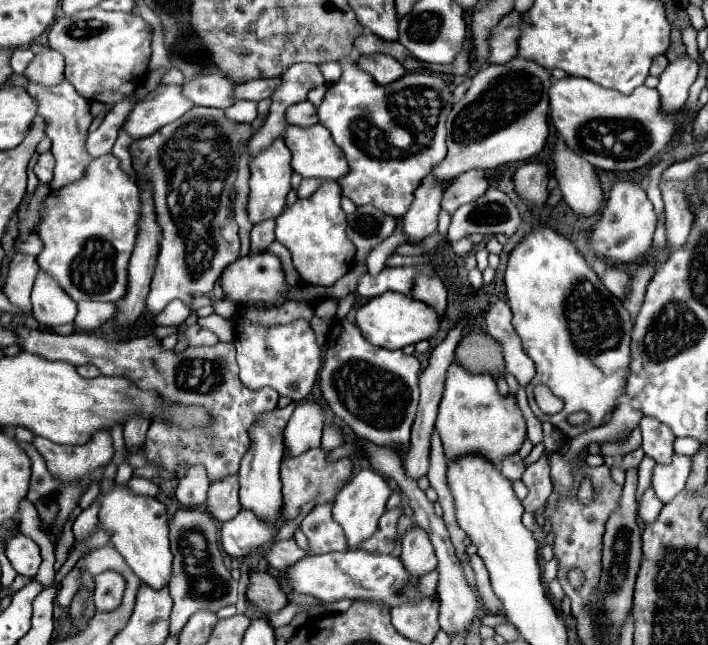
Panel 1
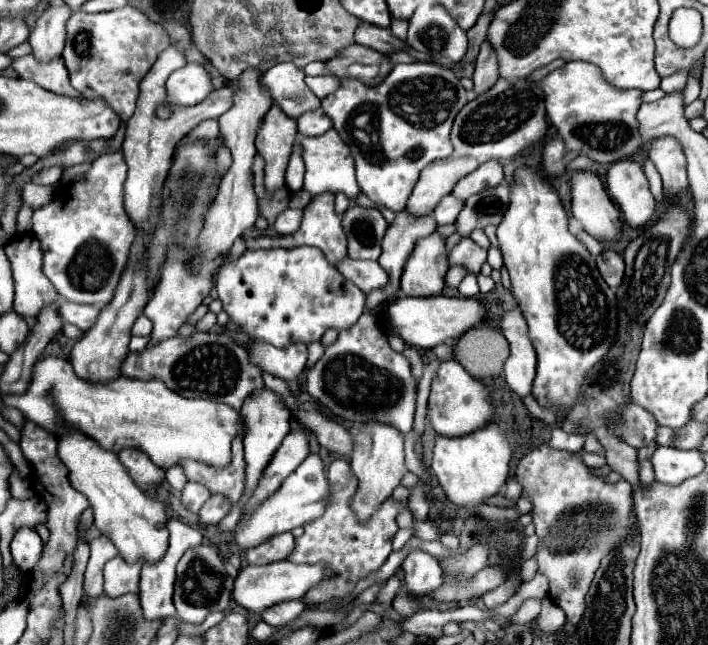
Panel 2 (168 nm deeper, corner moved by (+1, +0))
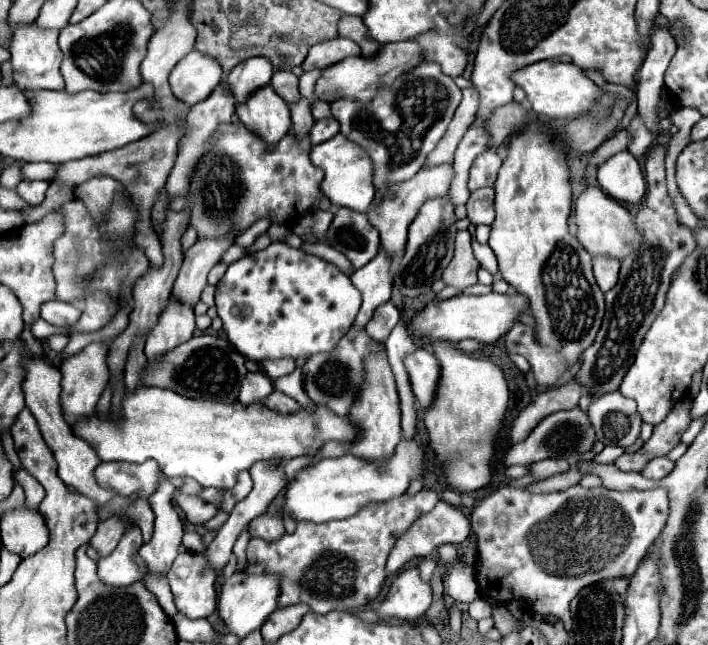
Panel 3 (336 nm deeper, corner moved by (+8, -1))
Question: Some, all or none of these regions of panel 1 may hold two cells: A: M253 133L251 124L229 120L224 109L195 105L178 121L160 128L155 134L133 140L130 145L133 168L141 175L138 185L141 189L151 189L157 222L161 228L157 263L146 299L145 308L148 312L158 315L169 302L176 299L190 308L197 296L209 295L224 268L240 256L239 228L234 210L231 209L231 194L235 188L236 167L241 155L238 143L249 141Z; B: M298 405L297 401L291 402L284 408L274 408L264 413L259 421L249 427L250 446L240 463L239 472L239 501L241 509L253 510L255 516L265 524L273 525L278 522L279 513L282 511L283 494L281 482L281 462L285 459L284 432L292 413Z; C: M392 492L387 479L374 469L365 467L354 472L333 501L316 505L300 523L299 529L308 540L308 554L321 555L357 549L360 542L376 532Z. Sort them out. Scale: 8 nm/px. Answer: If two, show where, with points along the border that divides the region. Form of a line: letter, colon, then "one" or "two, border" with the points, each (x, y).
A: one
B: one
C: two, border (334, 500), (331, 514), (341, 527), (349, 548)

